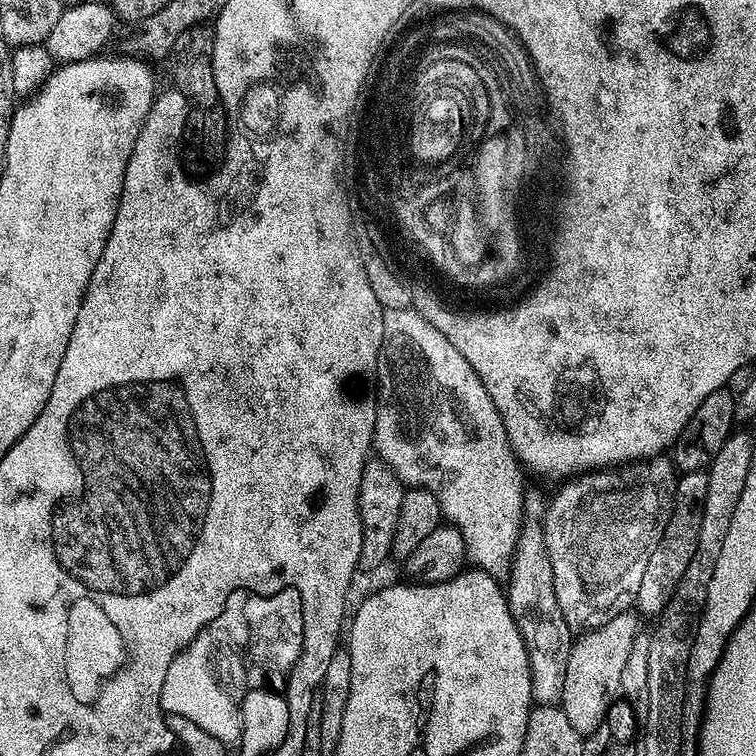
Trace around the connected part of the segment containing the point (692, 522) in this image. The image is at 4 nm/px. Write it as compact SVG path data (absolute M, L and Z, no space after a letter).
M704 470L685 472L677 479L671 516L667 520L666 530L662 532L661 541L654 546L654 551L650 554L650 561L645 567L636 595L634 606L639 615L659 617L669 602L675 586L678 586L678 580L686 574L686 569L694 558L695 547L698 546L702 510L708 486L709 478L707 471Z

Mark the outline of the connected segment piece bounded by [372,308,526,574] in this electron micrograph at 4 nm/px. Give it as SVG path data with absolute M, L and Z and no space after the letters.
M412 308L387 310L384 313L382 350L378 354L378 366L376 367L376 421L374 422L372 442L375 455L387 462L394 470L394 474L398 474L398 478L404 481L408 488L425 488L438 498L441 517L463 534L467 559L471 563L473 560L476 563L473 565L479 571L504 574L511 569L512 551L516 549L516 539L520 533L520 519L524 516L526 483L524 484L524 476L520 473L522 465L516 459L516 452L512 448L508 431L490 398L490 394L486 394L486 386L482 386L478 374L474 374L474 366L470 366L470 362L466 362L466 358L462 358L462 354L458 354L458 350L454 350L454 345L451 342L446 342L446 334L434 330L434 326L430 326L430 322L426 322L423 314Z

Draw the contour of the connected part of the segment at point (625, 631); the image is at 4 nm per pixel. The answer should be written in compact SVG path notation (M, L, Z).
M629 610L573 639L570 658L566 662L566 678L562 678L559 703L566 718L570 718L570 726L574 726L574 730L591 734L602 722L606 710L616 703L621 695L620 687L625 687L626 684L622 678L626 657L630 655L630 646L642 628L642 624L636 620L640 621L637 613Z

